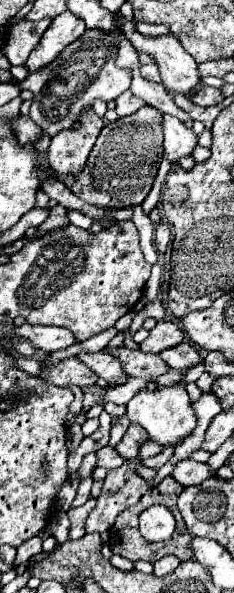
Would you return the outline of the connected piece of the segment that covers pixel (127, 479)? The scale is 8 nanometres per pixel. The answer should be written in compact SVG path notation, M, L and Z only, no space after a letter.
M140 458L124 460L120 468L108 470L96 506L86 518L86 532L108 532L116 516L144 496L150 484L136 472L140 462Z

